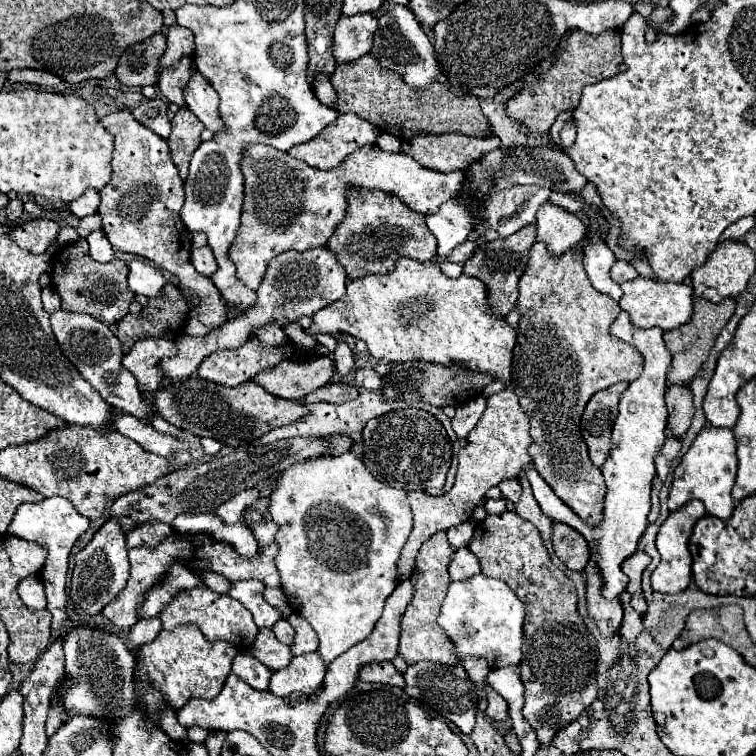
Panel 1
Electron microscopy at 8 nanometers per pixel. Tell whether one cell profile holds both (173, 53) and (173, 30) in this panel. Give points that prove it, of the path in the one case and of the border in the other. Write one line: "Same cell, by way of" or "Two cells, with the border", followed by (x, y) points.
Same cell, by way of (177, 42)

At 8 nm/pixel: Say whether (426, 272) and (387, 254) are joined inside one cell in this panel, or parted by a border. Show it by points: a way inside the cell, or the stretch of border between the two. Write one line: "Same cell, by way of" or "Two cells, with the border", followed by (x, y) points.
Two cells, with the border (348, 279), (354, 280), (366, 275), (392, 272), (399, 258), (415, 259), (420, 263), (433, 260)

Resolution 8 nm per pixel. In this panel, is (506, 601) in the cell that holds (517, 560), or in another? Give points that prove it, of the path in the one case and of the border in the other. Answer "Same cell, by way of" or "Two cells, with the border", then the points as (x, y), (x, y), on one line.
Two cells, with the border (481, 572), (486, 577), (505, 581), (506, 585), (520, 598), (520, 601), (523, 601), (525, 607), (524, 642), (522, 645), (523, 657), (519, 665)

